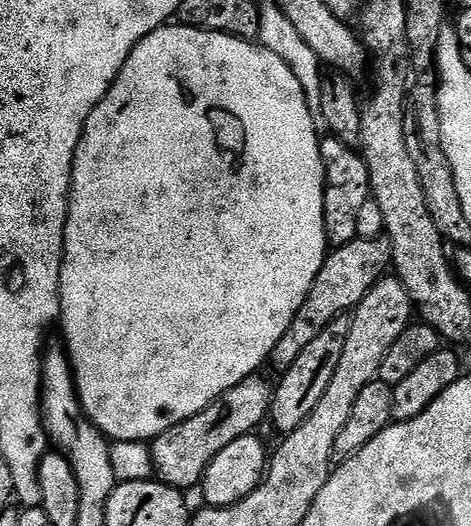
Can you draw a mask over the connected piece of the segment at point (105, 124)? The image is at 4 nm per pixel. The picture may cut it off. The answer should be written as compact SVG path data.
M170 23L160 25L151 35L139 39L135 51L127 55L127 63L123 63L123 71L109 84L107 95L91 111L87 123L83 127L83 135L79 139L79 147L75 151L73 160L73 178L69 188L69 214L67 215L67 227L65 228L65 254L61 264L61 316L59 329L65 332L64 344L67 346L69 359L73 367L73 380L77 383L77 397L85 409L86 415L93 420L93 425L99 427L99 431L114 442L126 443L137 441L149 443L163 431L175 427L175 423L183 423L195 415L199 415L213 401L219 400L231 387L238 385L240 381L246 381L254 376L261 364L268 362L273 356L275 343L283 339L287 327L291 327L291 319L303 307L303 299L311 291L315 283L315 275L323 267L327 256L327 242L325 240L325 220L323 219L323 195L325 194L325 164L321 158L322 138L317 137L319 127L311 119L311 111L307 107L307 99L303 95L303 87L299 87L299 79L291 75L291 67L275 55L266 45L244 41L238 37L232 37L226 33L215 31L203 31L190 25Z

